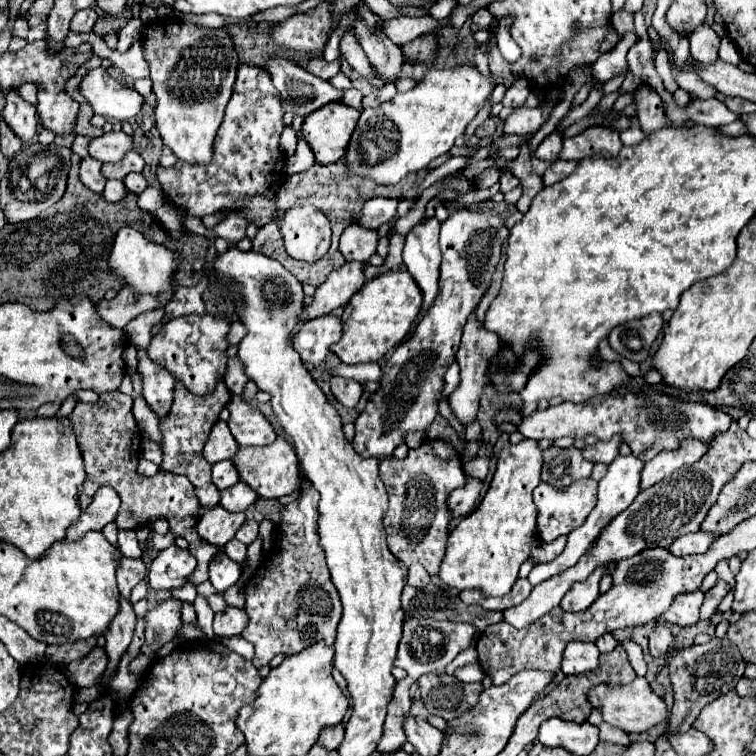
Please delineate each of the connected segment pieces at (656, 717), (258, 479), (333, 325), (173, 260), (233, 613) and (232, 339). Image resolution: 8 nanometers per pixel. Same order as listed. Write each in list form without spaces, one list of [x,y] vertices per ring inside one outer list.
[[[637,677],[633,683],[627,685],[597,685],[587,693],[587,701],[593,709],[599,709],[603,715],[603,721],[619,727],[627,733],[643,733],[649,727],[659,725],[667,717],[667,705],[661,697],[657,697],[645,677]]]
[[[277,437],[275,443],[265,447],[239,447],[237,453],[231,457],[231,461],[235,461],[239,479],[247,483],[263,499],[277,499],[289,495],[303,485],[303,479],[299,477],[299,461],[295,449],[283,437]]]
[[[335,315],[305,321],[293,339],[293,347],[301,355],[301,361],[321,367],[329,347],[341,339],[341,329],[341,317]]]
[[[123,227],[115,239],[111,257],[109,257],[109,265],[111,271],[119,277],[123,277],[127,281],[129,287],[135,287],[135,291],[139,293],[159,293],[165,291],[173,285],[173,271],[179,263],[179,257],[175,251],[169,251],[157,243],[147,241],[139,231],[135,231],[133,227]]]
[[[227,607],[223,613],[215,613],[215,621],[213,621],[215,635],[223,635],[223,637],[241,635],[243,627],[247,627],[247,613],[245,613],[245,609]]]
[[[235,321],[235,323],[231,323],[231,331],[227,335],[227,341],[231,345],[237,345],[243,339],[243,335],[247,335],[247,329],[241,325],[241,321]]]

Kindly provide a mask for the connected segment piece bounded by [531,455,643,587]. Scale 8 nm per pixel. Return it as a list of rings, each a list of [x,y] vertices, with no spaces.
[[[619,455],[619,457],[609,465],[607,475],[599,481],[599,501],[597,501],[597,507],[591,511],[591,515],[587,517],[587,521],[585,521],[579,529],[571,531],[571,535],[569,535],[569,539],[567,539],[567,547],[565,547],[565,551],[563,551],[557,559],[553,559],[553,561],[549,561],[549,563],[541,563],[541,565],[537,565],[537,567],[533,569],[533,579],[531,579],[531,585],[533,585],[533,587],[539,585],[539,583],[543,583],[543,581],[547,581],[547,579],[551,579],[553,575],[563,573],[563,571],[569,569],[569,567],[573,567],[573,565],[579,561],[579,557],[587,551],[589,543],[605,529],[605,525],[611,523],[613,517],[617,517],[623,509],[627,509],[627,507],[631,505],[631,501],[639,495],[641,469],[643,469],[643,461],[639,461],[639,459],[633,457],[633,455],[629,455],[629,457],[621,457],[621,455]]]

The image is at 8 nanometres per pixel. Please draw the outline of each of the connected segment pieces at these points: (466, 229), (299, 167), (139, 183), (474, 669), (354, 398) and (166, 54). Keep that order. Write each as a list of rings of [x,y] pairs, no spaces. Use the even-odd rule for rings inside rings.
[[[459,209],[441,225],[441,279],[433,307],[419,321],[411,341],[397,345],[383,367],[381,389],[371,395],[367,407],[355,421],[355,451],[363,457],[389,457],[403,443],[403,433],[425,431],[437,415],[437,399],[443,389],[443,375],[455,361],[461,329],[471,311],[491,285],[491,275],[501,259],[501,245],[509,231],[495,213]]]
[[[299,139],[297,151],[291,157],[287,157],[285,171],[287,171],[287,175],[293,175],[293,173],[299,173],[299,171],[305,171],[313,163],[315,163],[315,157],[313,157],[313,151],[309,149],[309,143],[305,139]]]
[[[131,173],[131,175],[127,175],[127,179],[123,179],[123,183],[125,183],[127,191],[129,191],[129,193],[135,193],[135,195],[143,193],[145,187],[147,187],[147,181],[145,181],[145,177],[143,177],[141,173]]]
[[[479,663],[465,665],[455,669],[455,677],[464,683],[481,682],[485,673]]]
[[[331,377],[329,381],[331,393],[343,407],[355,407],[359,397],[361,397],[361,385],[355,379],[345,379],[345,377]]]
[[[157,17],[149,21],[143,29],[143,55],[151,67],[153,93],[157,97],[157,131],[161,133],[163,143],[187,163],[211,163],[213,159],[213,139],[223,121],[225,105],[231,97],[235,83],[239,57],[231,35],[225,29],[203,29],[195,23],[183,23],[179,17]]]

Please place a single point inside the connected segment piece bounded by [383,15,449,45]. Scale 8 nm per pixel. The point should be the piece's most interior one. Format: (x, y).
(402, 30)

